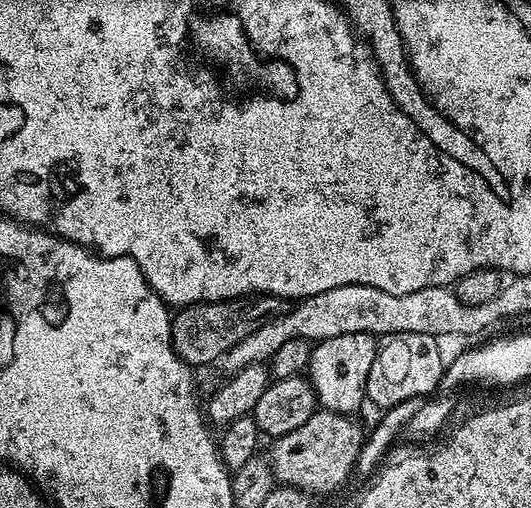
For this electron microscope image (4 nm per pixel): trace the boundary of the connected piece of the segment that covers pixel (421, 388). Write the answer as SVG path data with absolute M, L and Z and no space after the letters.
M396 333L380 338L375 351L375 363L367 375L365 396L370 402L389 411L401 406L404 400L428 398L438 388L446 362L441 361L441 349L438 338L418 333Z

